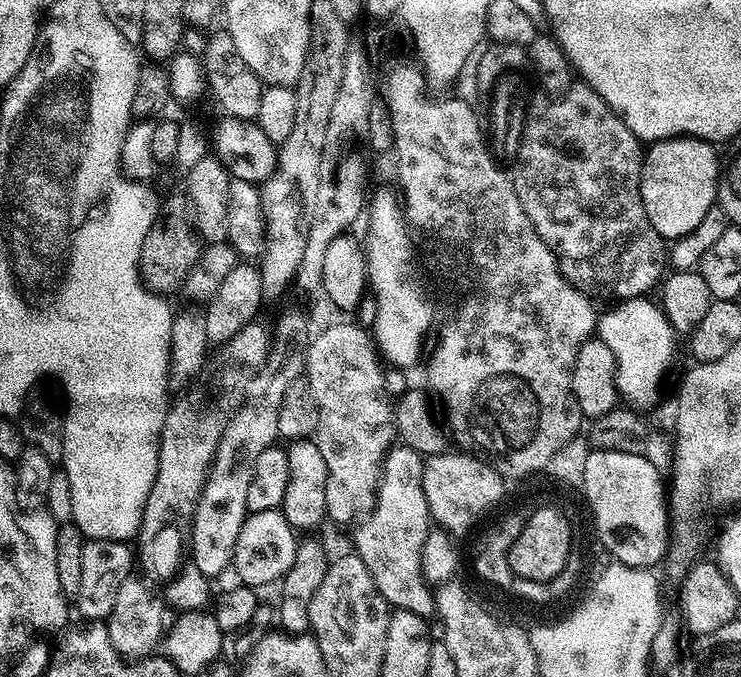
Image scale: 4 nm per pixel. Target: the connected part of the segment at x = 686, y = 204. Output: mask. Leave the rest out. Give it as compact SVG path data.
M678 136L671 140L658 140L651 145L652 149L644 152L644 168L640 171L640 189L642 202L646 210L646 218L650 218L650 226L658 230L665 241L677 240L680 236L690 234L702 218L706 218L706 210L710 210L718 200L718 181L722 176L722 164L716 160L716 152L707 140L698 140L690 136Z

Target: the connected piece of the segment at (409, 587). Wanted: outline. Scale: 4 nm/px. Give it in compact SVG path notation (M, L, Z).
M393 446L388 449L388 455L385 456L380 470L380 482L376 486L374 503L371 505L372 513L370 508L367 515L355 525L357 528L356 532L354 531L354 552L362 558L362 562L366 562L366 570L370 570L370 578L374 578L374 586L378 586L382 598L389 606L396 610L410 610L428 618L436 611L436 598L422 574L422 542L426 542L430 531L428 503L422 486L424 462L425 457L407 446Z

